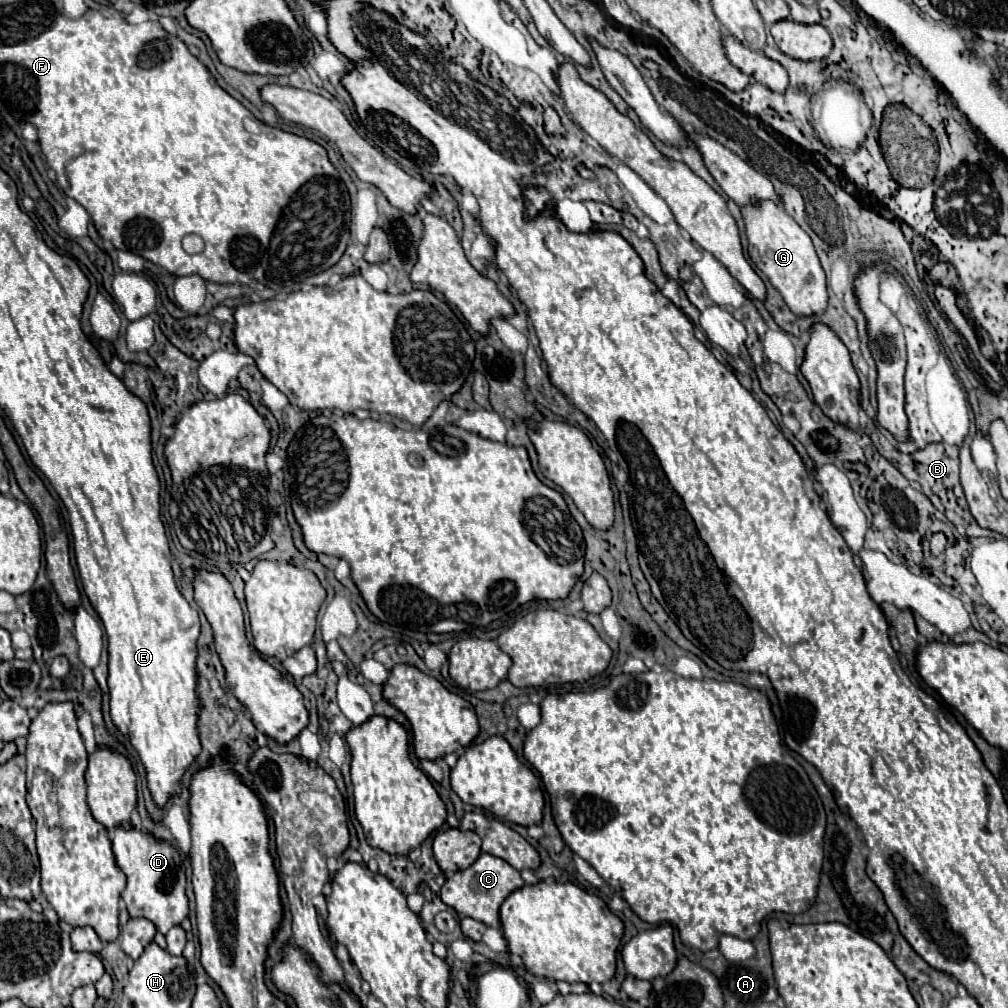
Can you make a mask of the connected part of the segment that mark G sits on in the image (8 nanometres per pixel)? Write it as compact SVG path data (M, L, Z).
M756 200L742 206L740 212L748 238L748 256L756 264L756 268L766 274L770 284L782 294L788 308L798 316L822 312L828 304L826 276L814 252L810 236L774 200Z

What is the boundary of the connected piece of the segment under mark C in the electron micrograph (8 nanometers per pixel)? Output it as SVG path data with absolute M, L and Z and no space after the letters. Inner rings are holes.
M480 854L480 858L466 870L452 874L442 886L442 902L458 912L458 916L468 916L478 922L484 922L490 928L500 928L500 906L502 902L518 888L524 886L524 880L516 868L512 868L502 858L492 854Z

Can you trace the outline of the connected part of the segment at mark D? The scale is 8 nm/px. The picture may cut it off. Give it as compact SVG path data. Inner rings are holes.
M134 826L114 828L108 832L116 864L120 864L122 872L128 878L126 890L122 892L122 900L128 906L132 918L148 918L156 924L158 932L166 934L172 926L180 924L188 916L188 896L186 896L186 866L184 856L178 848L174 848L168 840L160 840L150 832L138 830Z

